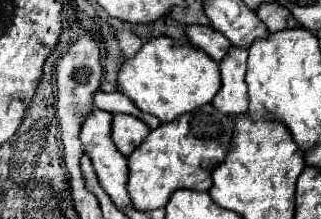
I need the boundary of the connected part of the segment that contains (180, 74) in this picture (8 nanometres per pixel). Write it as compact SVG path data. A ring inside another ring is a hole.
M170 37L150 39L142 45L136 57L126 59L118 71L118 85L122 87L122 93L138 105L138 109L156 115L162 123L168 123L182 113L210 103L222 87L218 63L214 63L192 43Z

